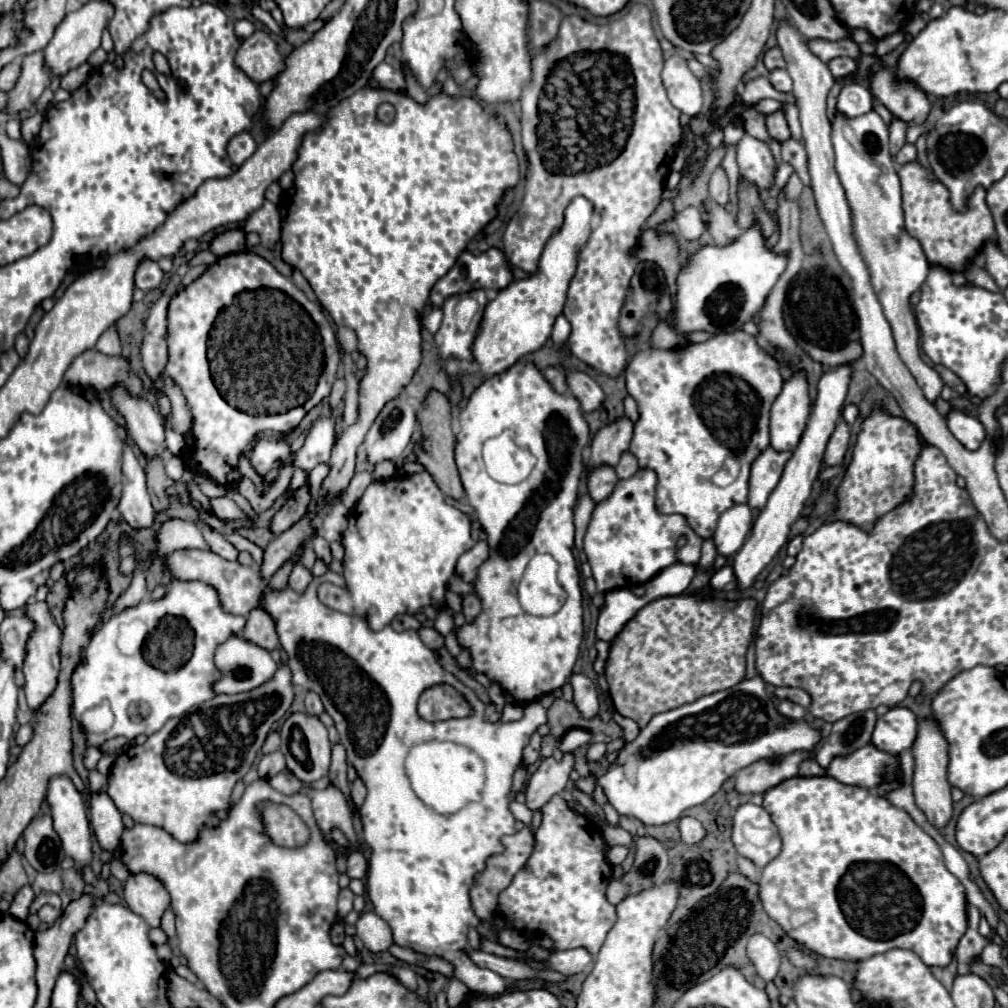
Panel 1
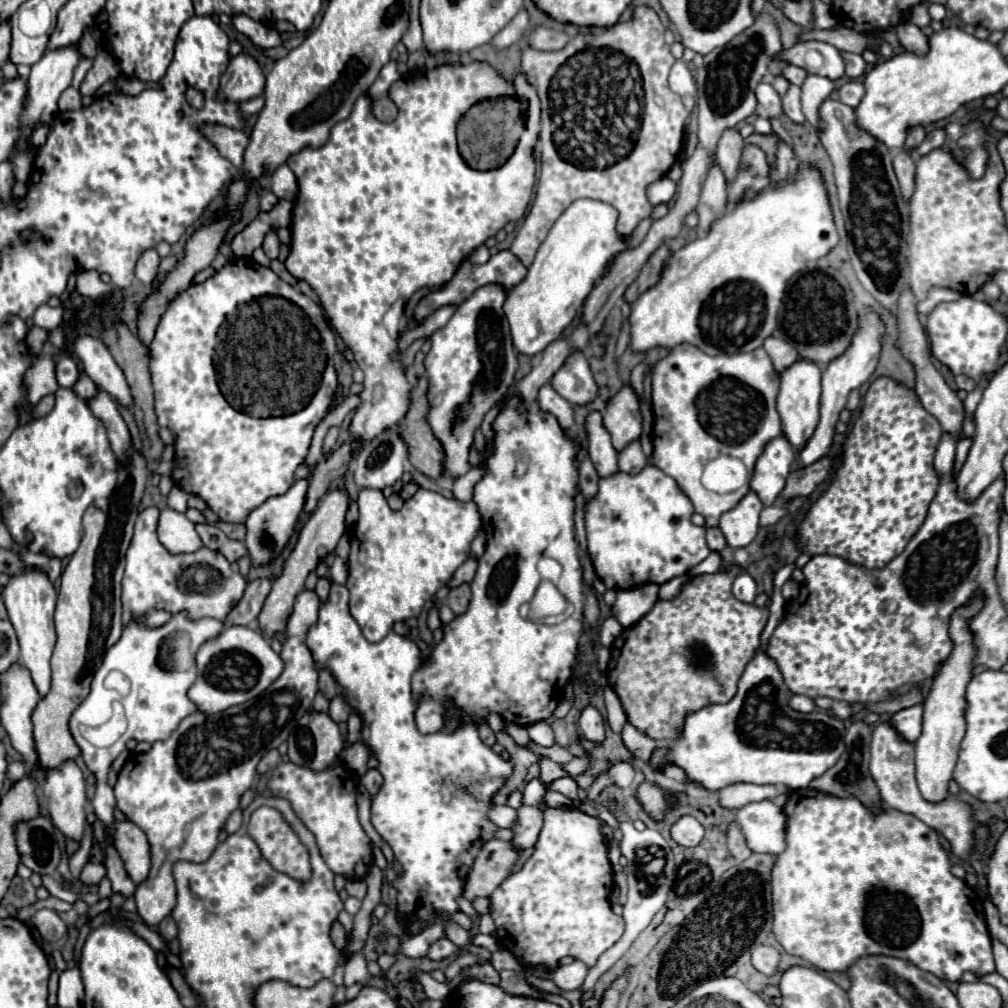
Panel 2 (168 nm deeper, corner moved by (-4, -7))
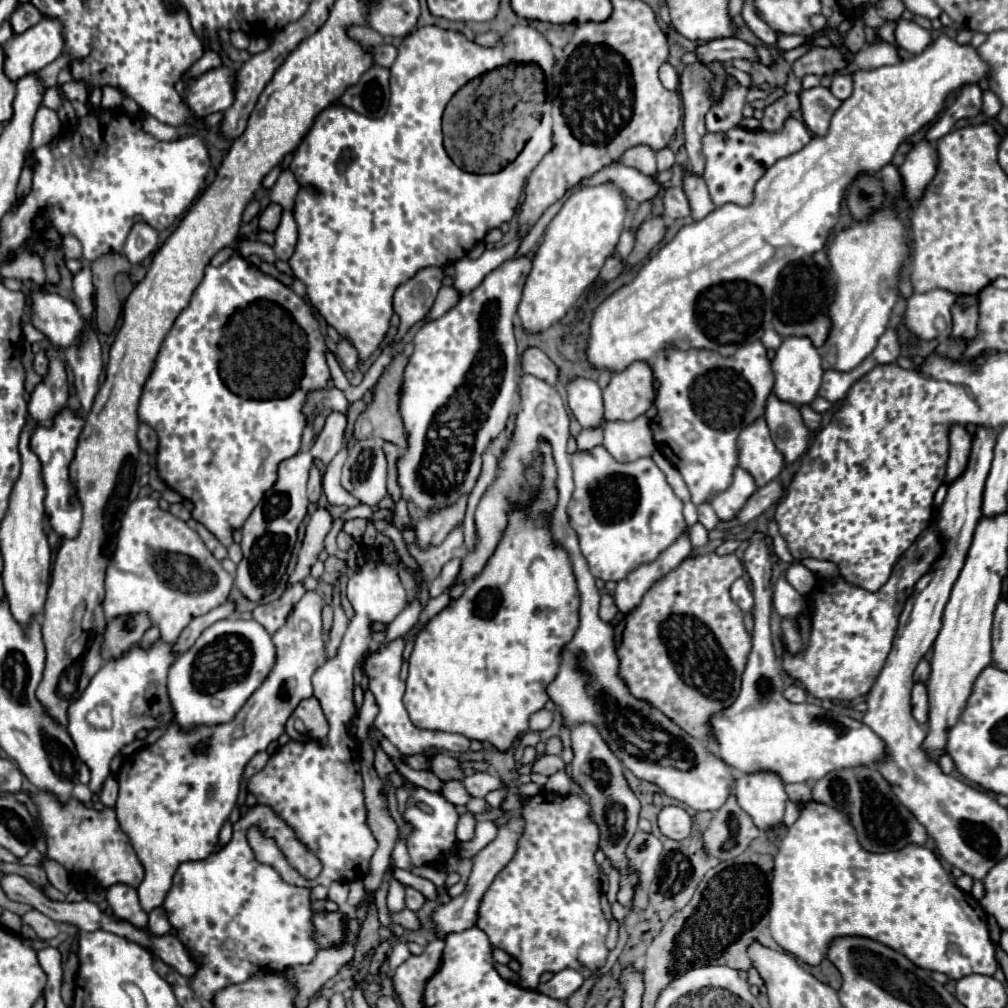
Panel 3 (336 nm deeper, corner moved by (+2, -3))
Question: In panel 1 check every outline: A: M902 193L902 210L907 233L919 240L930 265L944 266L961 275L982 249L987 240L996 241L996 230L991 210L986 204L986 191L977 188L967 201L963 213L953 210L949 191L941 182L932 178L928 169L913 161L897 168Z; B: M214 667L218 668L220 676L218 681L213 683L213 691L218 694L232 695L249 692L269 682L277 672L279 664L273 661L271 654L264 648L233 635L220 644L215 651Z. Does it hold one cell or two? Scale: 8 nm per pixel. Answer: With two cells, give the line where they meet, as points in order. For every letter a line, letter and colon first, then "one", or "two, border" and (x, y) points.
A: one
B: one

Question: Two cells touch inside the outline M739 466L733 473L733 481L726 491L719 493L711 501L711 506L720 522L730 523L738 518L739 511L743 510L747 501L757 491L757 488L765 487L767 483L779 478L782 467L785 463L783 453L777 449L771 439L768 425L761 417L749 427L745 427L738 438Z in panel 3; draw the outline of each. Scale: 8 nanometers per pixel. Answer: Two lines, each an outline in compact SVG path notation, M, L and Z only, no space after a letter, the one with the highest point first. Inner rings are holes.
M764 417L741 431L738 451L739 467L751 475L757 488L779 478L785 459L773 443Z
M737 467L733 473L733 481L726 491L719 493L711 501L711 506L720 522L730 523L738 518L747 501L757 491L757 485L747 471Z

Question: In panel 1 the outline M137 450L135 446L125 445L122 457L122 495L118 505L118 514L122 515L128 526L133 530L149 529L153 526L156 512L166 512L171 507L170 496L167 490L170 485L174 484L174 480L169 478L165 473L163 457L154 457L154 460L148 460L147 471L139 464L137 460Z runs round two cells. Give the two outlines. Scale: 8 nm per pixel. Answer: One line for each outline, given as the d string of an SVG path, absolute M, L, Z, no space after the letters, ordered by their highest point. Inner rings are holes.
M125 445L122 457L122 495L118 514L133 530L149 529L155 520L155 511L146 486L146 472L137 460L135 446Z
M154 457L154 460L148 460L146 471L146 486L151 503L155 512L166 512L171 507L170 496L167 490L174 480L165 473L165 458Z

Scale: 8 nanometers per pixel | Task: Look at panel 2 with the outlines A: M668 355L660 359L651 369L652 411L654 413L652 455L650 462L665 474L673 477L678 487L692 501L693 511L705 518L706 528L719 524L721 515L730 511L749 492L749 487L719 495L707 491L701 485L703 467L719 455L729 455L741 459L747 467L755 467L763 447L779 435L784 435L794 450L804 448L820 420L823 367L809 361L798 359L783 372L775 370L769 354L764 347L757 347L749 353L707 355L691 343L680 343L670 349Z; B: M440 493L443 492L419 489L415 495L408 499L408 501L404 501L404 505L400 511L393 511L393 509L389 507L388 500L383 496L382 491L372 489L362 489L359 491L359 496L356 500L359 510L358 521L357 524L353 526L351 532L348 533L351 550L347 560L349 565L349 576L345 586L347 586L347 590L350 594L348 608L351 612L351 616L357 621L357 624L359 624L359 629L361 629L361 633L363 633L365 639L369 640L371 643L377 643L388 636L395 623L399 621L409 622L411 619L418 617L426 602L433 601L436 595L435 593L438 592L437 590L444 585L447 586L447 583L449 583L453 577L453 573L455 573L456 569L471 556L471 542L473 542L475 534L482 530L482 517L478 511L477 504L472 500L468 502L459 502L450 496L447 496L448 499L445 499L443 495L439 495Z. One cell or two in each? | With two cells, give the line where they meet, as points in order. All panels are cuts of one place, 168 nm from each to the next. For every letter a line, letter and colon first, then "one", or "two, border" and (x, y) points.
A: two, border (780, 372), (775, 407), (780, 419), (782, 434)
B: one

